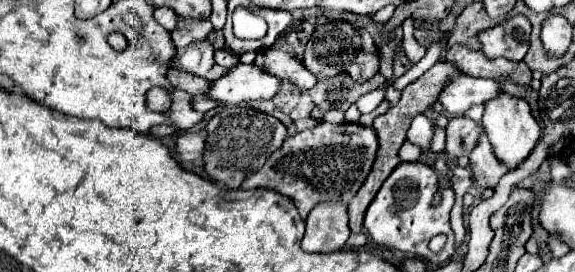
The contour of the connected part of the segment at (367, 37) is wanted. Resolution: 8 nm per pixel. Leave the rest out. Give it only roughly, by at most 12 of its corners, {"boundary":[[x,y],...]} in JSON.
{"boundary":[[357,28],[366,53],[379,54],[372,36],[364,28]]}

